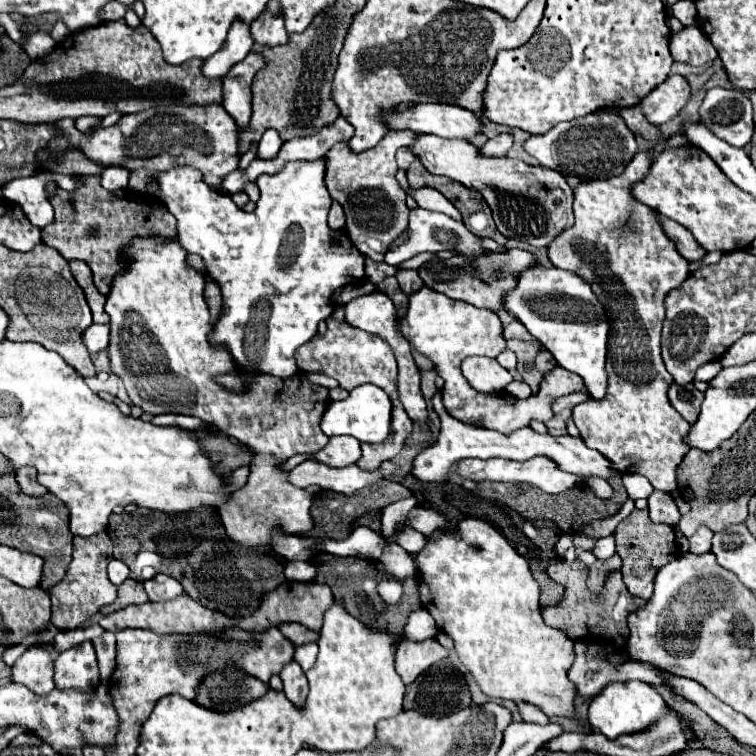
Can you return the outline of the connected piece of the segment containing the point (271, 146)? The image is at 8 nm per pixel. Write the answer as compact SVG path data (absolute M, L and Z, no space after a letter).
M268 129L262 139L260 139L260 147L258 147L258 157L260 159L274 159L276 151L280 149L280 135L274 129Z

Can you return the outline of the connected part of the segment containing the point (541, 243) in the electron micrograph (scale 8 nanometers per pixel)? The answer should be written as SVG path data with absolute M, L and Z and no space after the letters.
M420 133L408 147L414 157L422 161L428 173L444 175L452 181L476 189L492 209L498 231L508 239L520 239L532 247L548 247L548 243L560 235L560 231L572 227L572 189L566 179L552 169L532 167L520 159L484 159L480 151L460 139L442 139L436 135Z

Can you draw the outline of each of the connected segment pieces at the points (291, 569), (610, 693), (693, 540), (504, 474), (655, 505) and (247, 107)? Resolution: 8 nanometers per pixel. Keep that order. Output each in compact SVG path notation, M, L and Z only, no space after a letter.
M290 561L286 565L286 579L288 581L300 581L310 583L316 577L316 567L308 561Z
M628 681L628 683L608 683L598 695L592 697L588 707L588 721L590 725L606 735L608 739L616 739L624 733L636 733L644 731L644 727L656 723L658 717L664 713L664 699L660 693L642 681Z
M700 527L692 537L690 537L690 553L702 555L710 551L710 539L712 539L712 531L708 531L708 527Z
M538 455L526 461L512 461L512 459L462 459L458 463L458 473L464 479L472 479L472 481L508 481L508 483L530 483L538 489L542 489L544 493L564 493L570 487L574 487L576 483L580 483L584 477L574 475L574 473L566 473L562 471L550 457Z
M654 491L648 497L648 513L654 523L676 527L680 521L680 513L674 499L670 497L670 493L664 493L664 491Z
M250 51L246 59L236 63L236 67L224 77L224 109L238 127L248 127L250 123L252 79L262 67L266 67L266 59Z

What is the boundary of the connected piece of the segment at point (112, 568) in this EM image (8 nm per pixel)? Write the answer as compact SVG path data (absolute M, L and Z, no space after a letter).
M112 559L112 561L108 563L108 579L110 579L114 585L124 583L124 581L128 579L128 567L126 567L126 563L122 563L122 561L118 561L118 559Z

